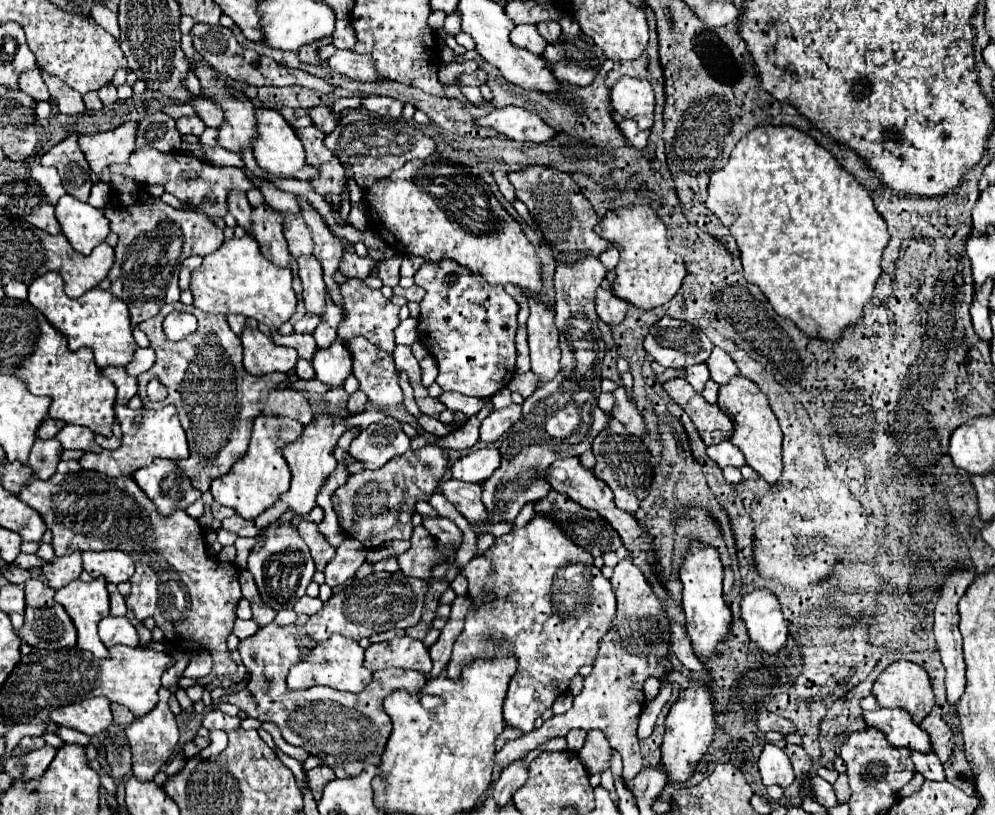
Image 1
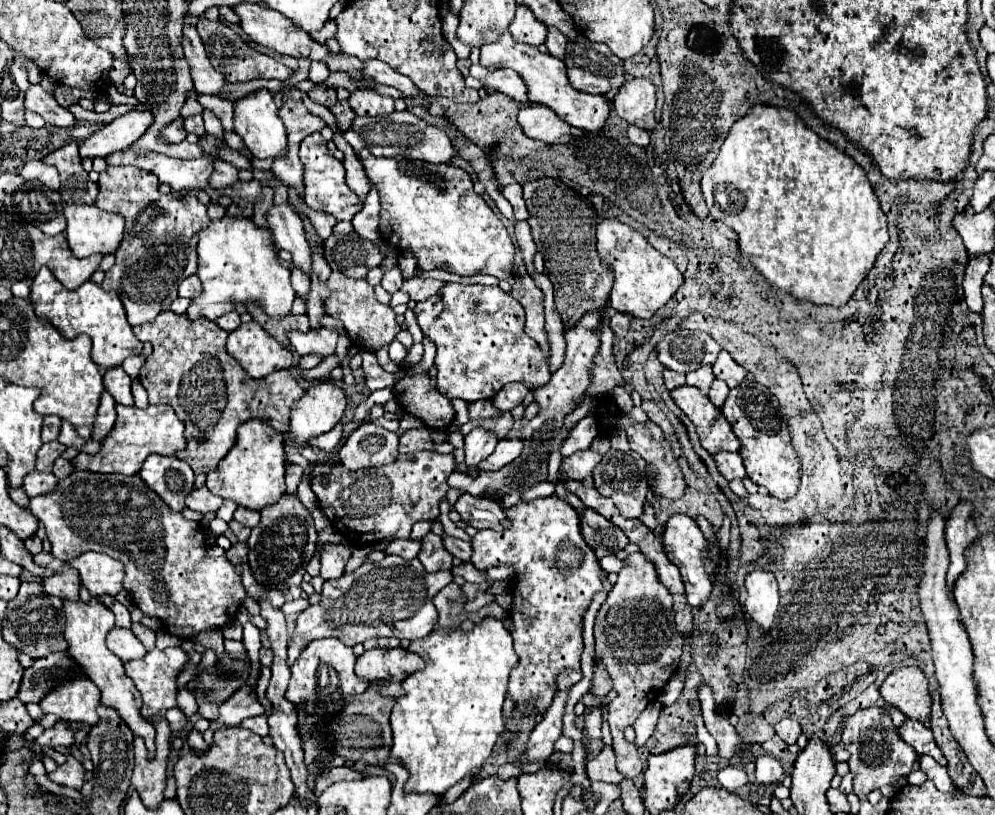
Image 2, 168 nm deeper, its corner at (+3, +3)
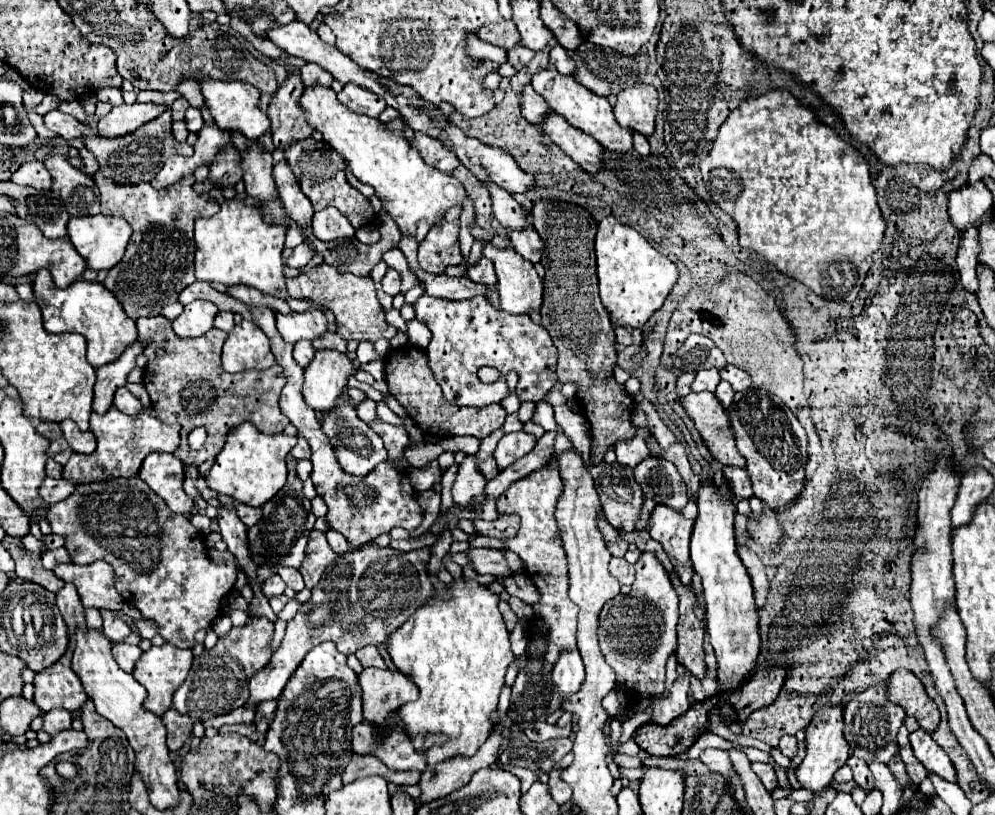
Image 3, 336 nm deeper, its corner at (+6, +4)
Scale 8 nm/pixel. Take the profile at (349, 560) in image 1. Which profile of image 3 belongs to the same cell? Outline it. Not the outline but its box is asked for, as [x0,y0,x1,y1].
[299,531,337,589]

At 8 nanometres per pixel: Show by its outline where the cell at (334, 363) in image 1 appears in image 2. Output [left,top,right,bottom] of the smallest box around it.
[288,328,338,358]

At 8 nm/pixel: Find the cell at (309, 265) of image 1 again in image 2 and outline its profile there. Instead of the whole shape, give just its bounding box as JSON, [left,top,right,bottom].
[266,202,312,276]

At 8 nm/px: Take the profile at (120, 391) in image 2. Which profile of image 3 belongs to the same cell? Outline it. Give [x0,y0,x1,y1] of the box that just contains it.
[113,387,143,415]

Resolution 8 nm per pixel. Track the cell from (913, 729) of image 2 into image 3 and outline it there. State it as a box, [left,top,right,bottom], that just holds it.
[909,729,957,783]

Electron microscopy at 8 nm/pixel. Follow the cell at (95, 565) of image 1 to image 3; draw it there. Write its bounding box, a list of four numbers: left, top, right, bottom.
[53,561,123,611]

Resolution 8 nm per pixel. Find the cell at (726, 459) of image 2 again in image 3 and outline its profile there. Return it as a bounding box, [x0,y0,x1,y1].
[723,467,753,499]

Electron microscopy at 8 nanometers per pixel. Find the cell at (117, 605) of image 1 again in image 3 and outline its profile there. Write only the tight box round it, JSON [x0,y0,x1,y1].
[101,611,131,643]

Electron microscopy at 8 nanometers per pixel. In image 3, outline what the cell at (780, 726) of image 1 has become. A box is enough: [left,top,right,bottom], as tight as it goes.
[779,735,797,759]

